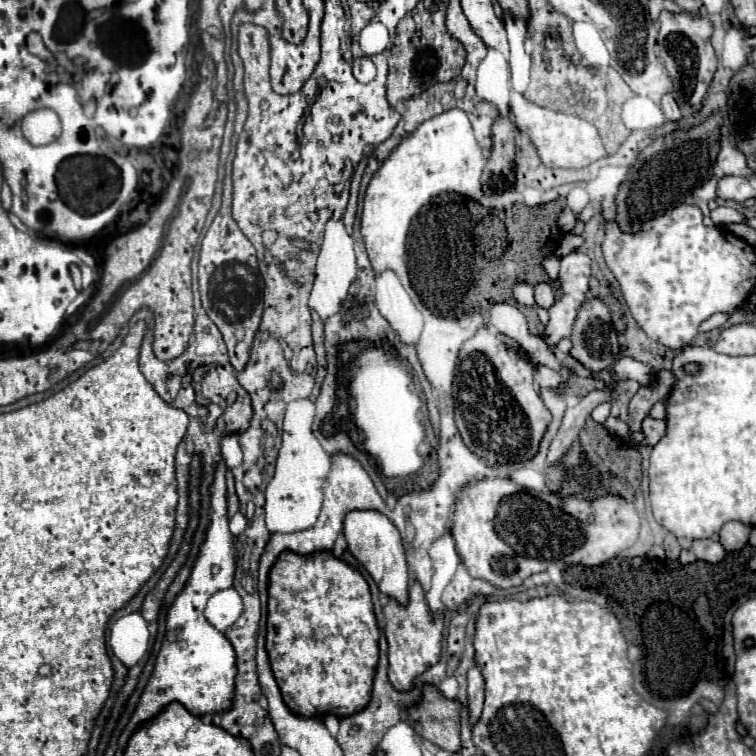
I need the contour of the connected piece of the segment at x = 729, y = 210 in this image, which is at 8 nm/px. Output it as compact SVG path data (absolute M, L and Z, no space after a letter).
M717 207L715 211L709 213L709 217L715 221L715 223L745 223L747 217L741 209L733 209L733 207Z

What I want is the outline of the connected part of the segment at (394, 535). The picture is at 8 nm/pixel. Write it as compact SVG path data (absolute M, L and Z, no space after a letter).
M351 511L345 517L343 535L349 543L349 551L369 571L379 591L387 597L397 599L401 605L409 603L409 573L407 573L405 549L401 545L397 527L379 511Z

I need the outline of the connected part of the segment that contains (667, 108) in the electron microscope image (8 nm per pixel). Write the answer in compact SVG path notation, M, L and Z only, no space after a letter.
M665 93L665 95L663 95L661 105L663 105L663 111L665 111L667 119L671 119L671 121L681 119L681 111L679 111L679 105L677 105L677 101L675 101L673 93Z

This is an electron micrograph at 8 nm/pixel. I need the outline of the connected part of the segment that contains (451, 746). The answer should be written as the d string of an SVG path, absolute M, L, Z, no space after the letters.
M435 685L423 687L423 699L417 707L407 711L407 721L413 729L437 747L457 753L461 749L459 701L443 697Z

